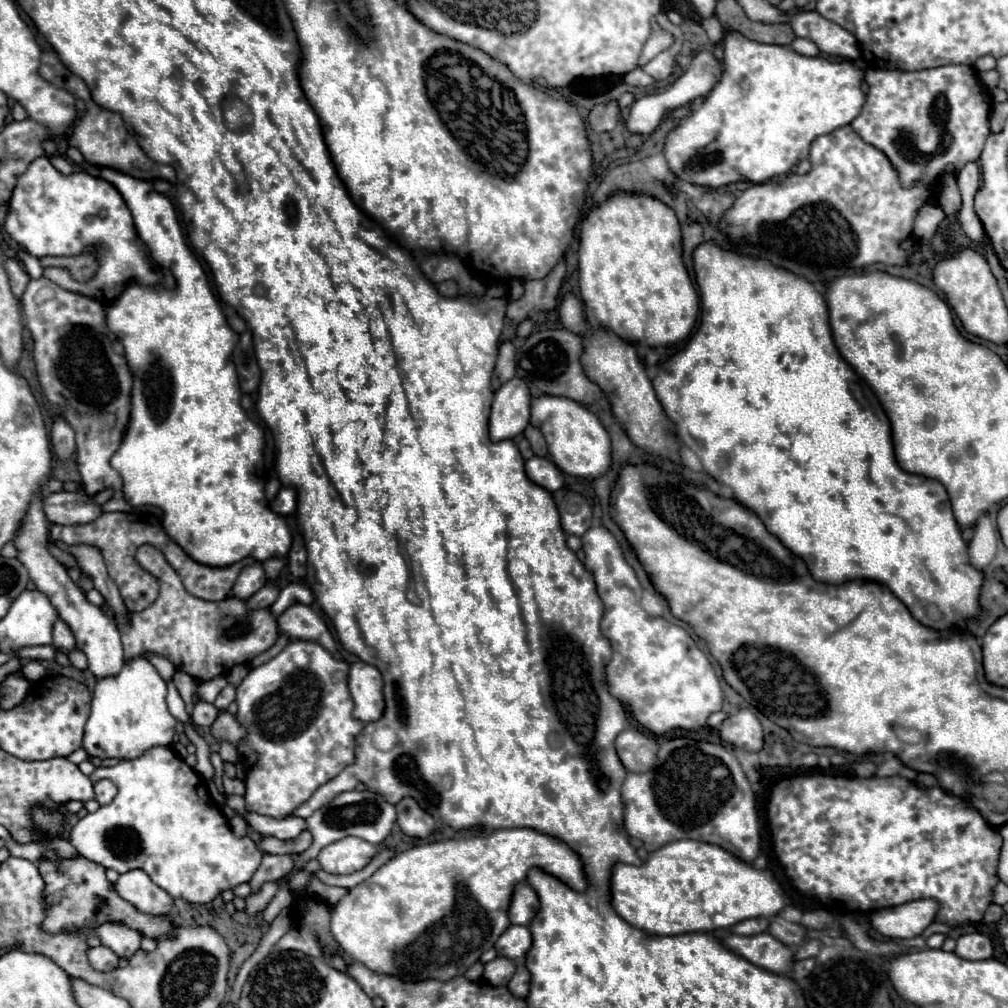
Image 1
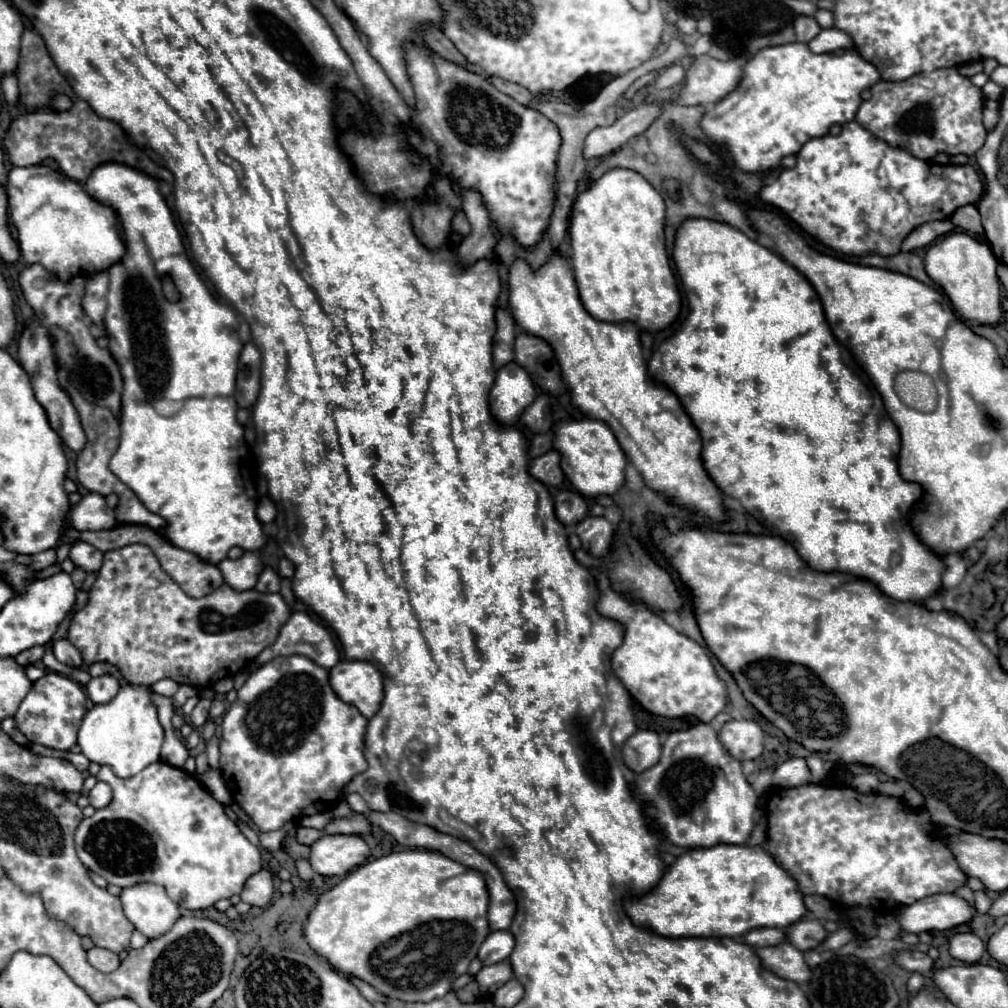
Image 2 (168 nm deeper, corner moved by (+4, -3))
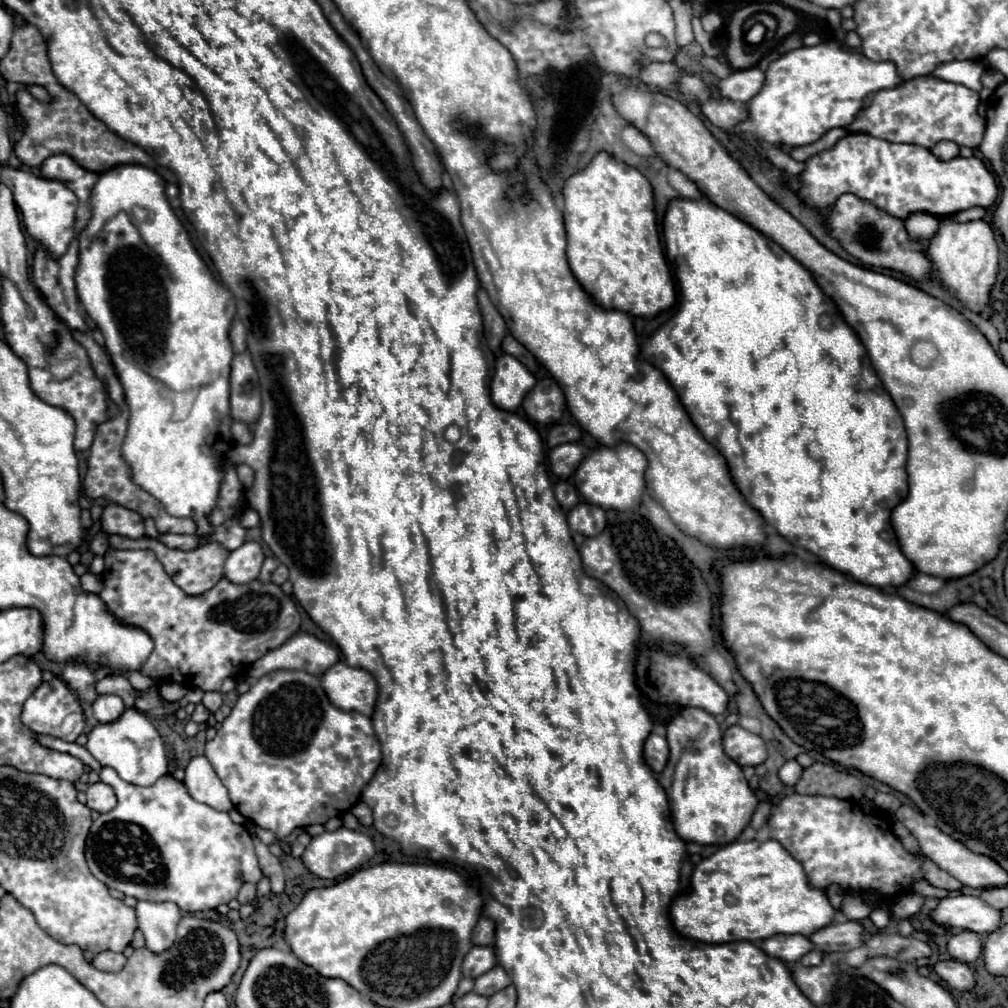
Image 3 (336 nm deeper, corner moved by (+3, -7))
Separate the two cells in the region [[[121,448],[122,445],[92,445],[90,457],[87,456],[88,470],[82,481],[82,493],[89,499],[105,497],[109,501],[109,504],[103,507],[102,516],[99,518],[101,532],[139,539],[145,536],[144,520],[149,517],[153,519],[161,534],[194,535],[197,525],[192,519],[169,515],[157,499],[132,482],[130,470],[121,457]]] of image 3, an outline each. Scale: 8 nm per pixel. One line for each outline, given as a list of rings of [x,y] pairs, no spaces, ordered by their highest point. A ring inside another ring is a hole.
[[[92,445],[90,447],[90,457],[87,456],[88,470],[82,481],[82,493],[94,500],[105,497],[109,502],[139,513],[143,520],[148,519],[148,517],[153,519],[156,529],[161,534],[194,535],[197,531],[197,525],[192,519],[169,515],[157,499],[132,482],[130,470],[121,457],[121,448],[122,445]]]
[[[113,502],[103,507],[100,516],[101,532],[109,535],[116,534],[129,539],[139,539],[145,536],[144,520],[139,513],[130,511]]]

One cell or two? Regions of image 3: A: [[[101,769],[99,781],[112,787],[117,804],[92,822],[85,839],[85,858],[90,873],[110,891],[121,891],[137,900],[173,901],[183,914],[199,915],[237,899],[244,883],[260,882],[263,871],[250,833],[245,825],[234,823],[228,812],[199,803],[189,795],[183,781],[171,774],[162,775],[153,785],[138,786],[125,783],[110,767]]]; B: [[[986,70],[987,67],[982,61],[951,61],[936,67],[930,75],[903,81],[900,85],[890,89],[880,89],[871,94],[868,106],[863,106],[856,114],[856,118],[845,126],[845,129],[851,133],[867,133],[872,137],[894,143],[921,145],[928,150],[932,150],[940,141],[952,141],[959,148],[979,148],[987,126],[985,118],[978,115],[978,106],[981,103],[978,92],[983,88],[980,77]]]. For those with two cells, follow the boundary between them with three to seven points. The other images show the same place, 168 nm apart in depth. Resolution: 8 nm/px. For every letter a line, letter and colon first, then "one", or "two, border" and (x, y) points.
A: one
B: two, border (931, 74), (950, 82), (964, 84), (977, 92)

